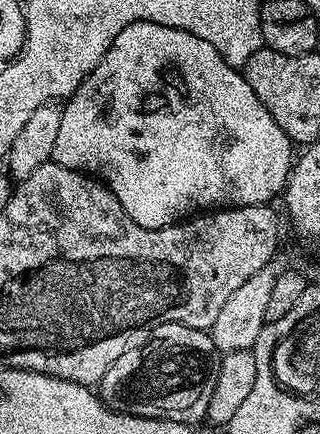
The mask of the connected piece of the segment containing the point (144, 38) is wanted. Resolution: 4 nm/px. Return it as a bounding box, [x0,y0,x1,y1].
[52,22,295,230]

